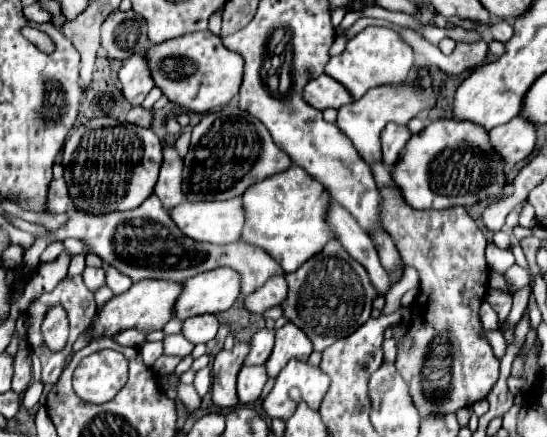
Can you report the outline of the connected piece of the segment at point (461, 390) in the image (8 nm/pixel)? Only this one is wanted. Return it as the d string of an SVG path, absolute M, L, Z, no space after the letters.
M373 165L377 187L383 195L383 227L393 237L395 247L399 249L403 263L411 265L419 273L419 297L413 303L413 317L411 317L411 341L405 341L399 347L399 357L395 361L397 371L409 385L409 393L413 397L419 415L445 415L457 413L463 407L471 407L475 401L487 397L491 387L499 377L499 359L493 355L489 341L481 335L481 321L479 321L479 307L481 299L485 299L487 285L489 285L489 265L485 261L487 241L479 225L471 219L465 207L451 207L443 211L419 211L413 209L403 197L395 195L401 191L387 165Z

